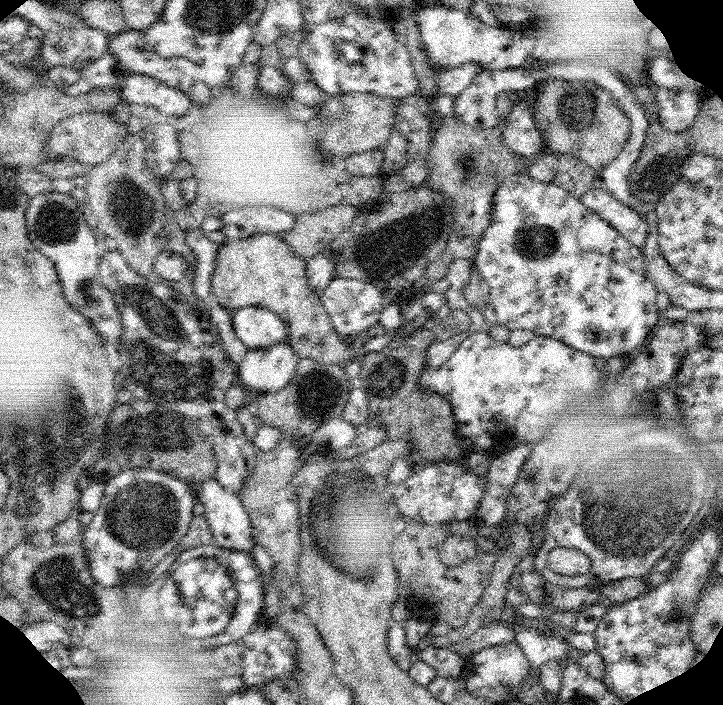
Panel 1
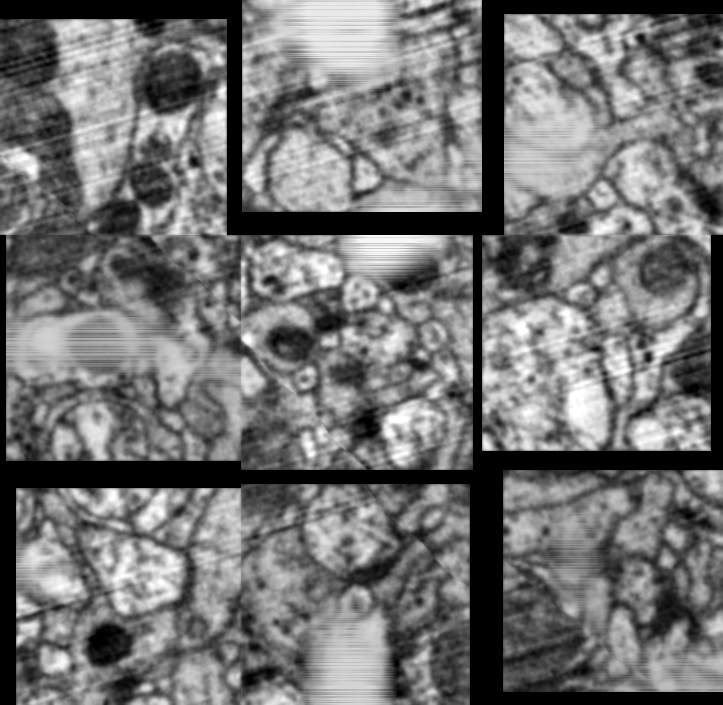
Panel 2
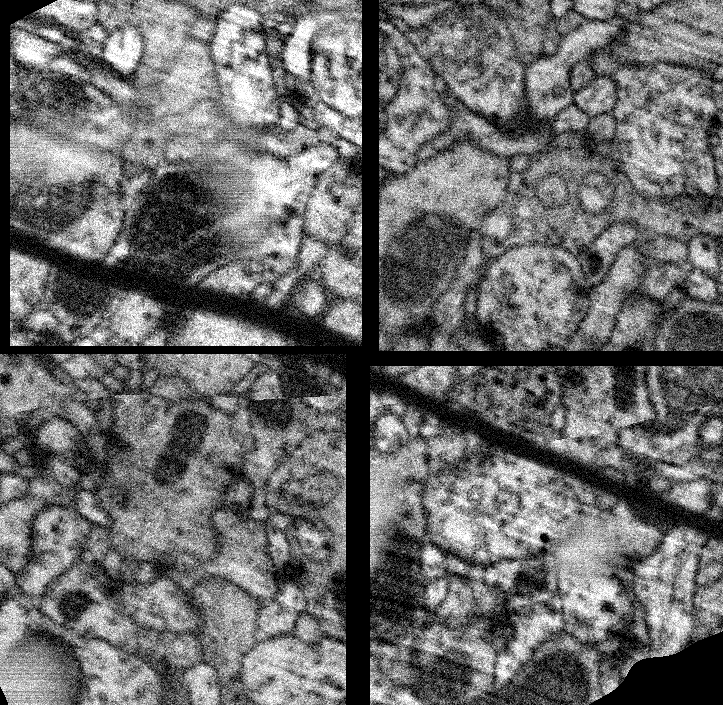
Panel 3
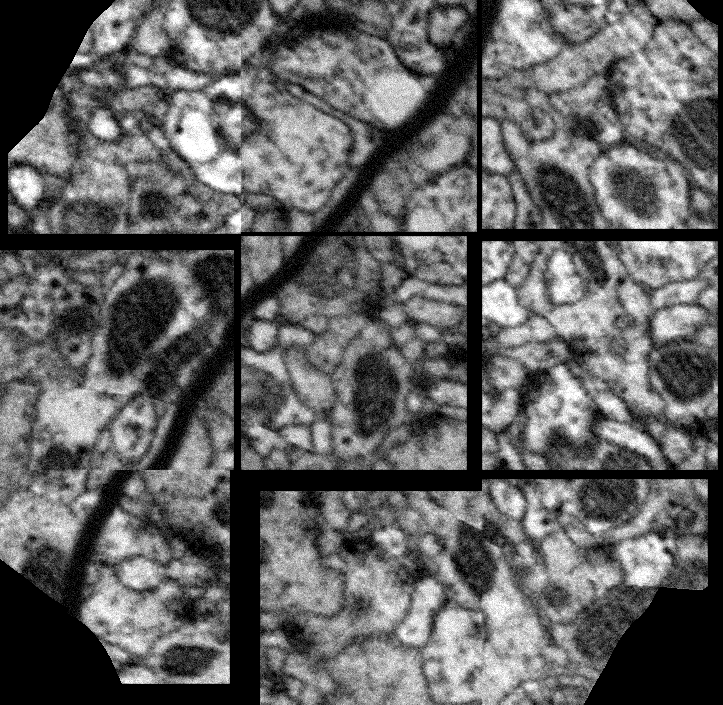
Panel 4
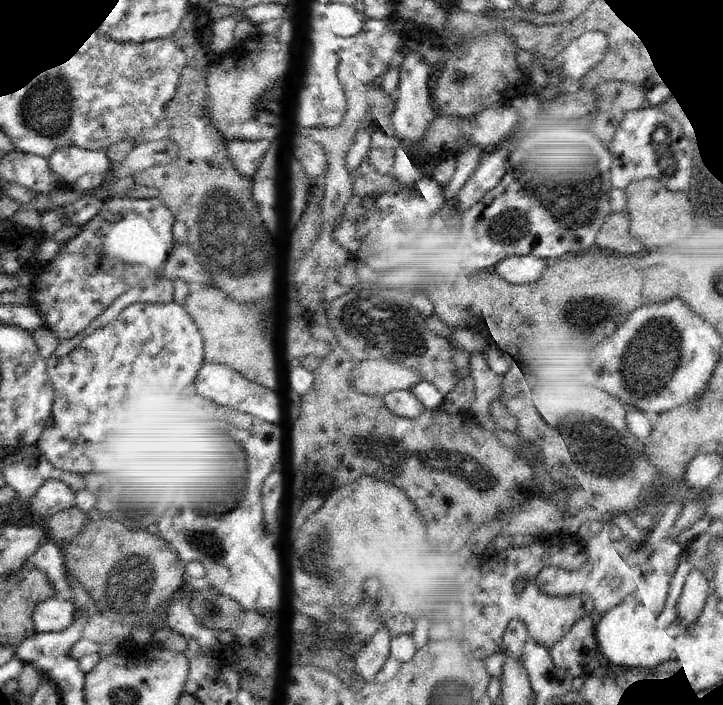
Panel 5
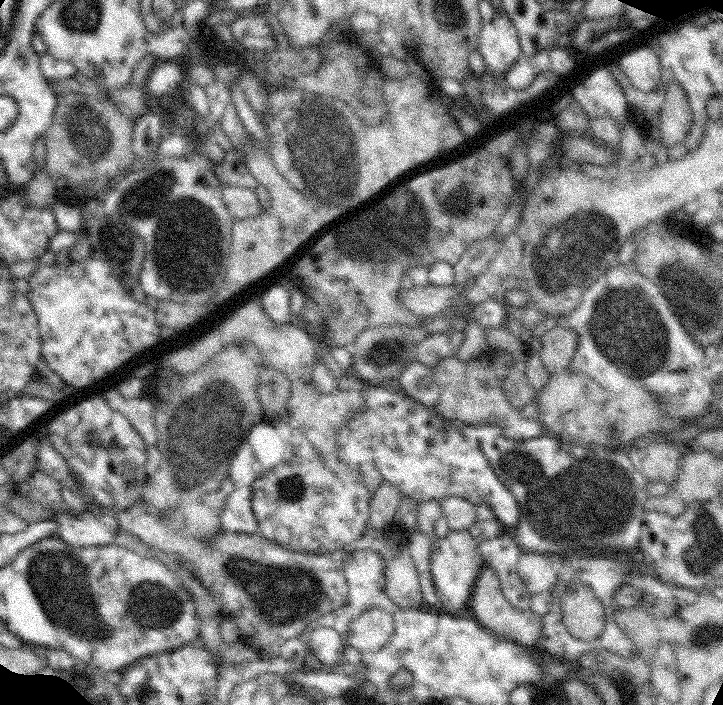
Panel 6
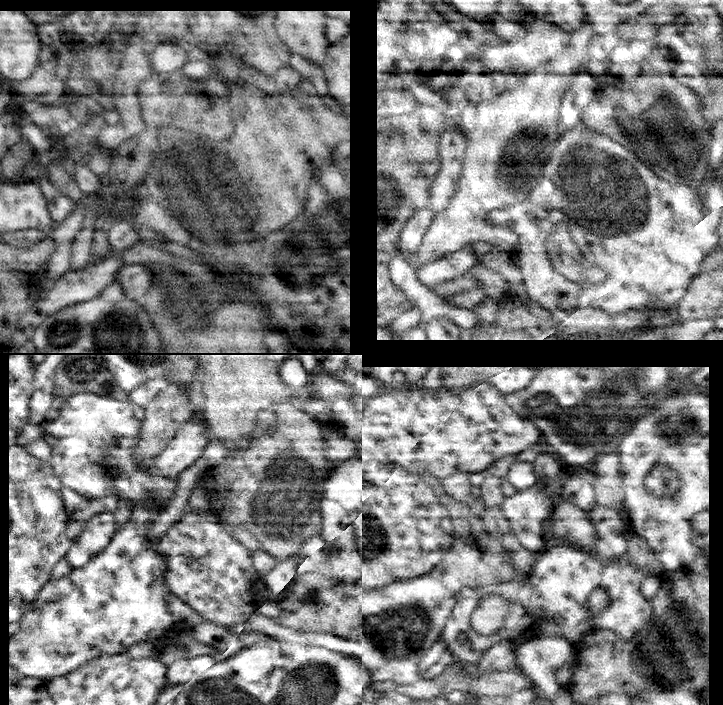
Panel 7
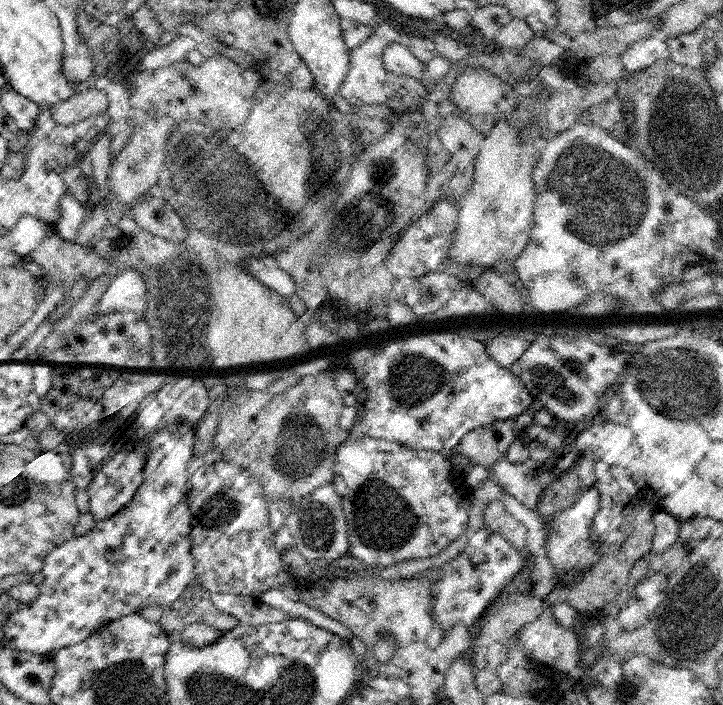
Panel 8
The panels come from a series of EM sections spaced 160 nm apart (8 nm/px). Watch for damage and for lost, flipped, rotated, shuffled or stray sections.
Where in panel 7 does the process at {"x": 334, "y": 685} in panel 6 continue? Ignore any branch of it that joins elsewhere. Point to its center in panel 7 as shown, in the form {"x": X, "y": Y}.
{"x": 539, "y": 659}

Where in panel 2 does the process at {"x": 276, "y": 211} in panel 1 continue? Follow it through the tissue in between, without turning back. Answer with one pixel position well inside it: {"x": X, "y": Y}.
{"x": 367, "y": 176}

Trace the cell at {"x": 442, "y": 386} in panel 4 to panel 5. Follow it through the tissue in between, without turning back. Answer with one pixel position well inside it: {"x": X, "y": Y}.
{"x": 551, "y": 205}

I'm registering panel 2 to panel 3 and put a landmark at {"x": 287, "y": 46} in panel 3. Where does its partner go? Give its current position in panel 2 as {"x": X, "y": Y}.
{"x": 56, "y": 396}

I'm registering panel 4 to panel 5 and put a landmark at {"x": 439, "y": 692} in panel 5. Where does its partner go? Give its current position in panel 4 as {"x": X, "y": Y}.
{"x": 52, "y": 551}

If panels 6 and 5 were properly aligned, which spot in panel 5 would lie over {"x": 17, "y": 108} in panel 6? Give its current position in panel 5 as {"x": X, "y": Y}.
{"x": 51, "y": 615}

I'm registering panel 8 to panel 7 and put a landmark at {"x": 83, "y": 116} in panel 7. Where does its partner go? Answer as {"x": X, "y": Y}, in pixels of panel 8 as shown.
{"x": 98, "y": 111}

